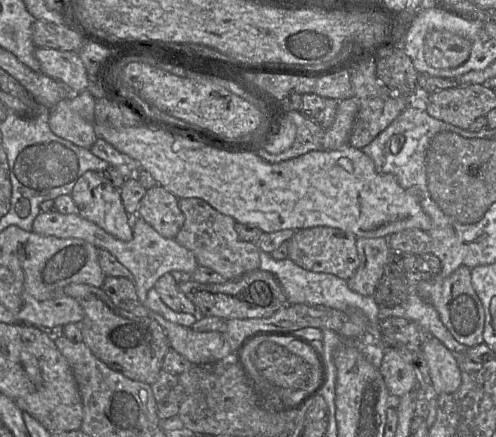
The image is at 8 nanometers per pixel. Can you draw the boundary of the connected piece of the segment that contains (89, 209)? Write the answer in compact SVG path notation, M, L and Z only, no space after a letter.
M86 171L75 183L72 200L78 208L78 215L89 220L113 237L128 242L133 237L132 228L129 225L129 214L122 204L120 190L114 187L107 179L95 171Z

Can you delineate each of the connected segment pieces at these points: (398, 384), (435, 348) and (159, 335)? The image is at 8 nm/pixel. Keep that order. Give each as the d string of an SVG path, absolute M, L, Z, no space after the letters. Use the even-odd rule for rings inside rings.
M384 346L384 357L379 371L393 396L401 397L417 386L415 369L395 347Z
M429 336L421 348L428 363L432 392L438 396L457 391L462 377L454 354L433 336Z
M71 283L64 287L63 292L81 305L84 311L80 322L82 342L98 359L129 379L149 385L158 379L170 345L164 329L156 320L142 312L116 307L101 287Z

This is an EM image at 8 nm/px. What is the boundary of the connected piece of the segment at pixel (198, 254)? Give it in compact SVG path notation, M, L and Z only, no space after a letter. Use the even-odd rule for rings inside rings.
M181 198L178 205L185 221L175 240L194 254L199 266L214 270L226 280L234 280L259 269L260 249L257 244L239 238L232 217L218 212L200 198Z

